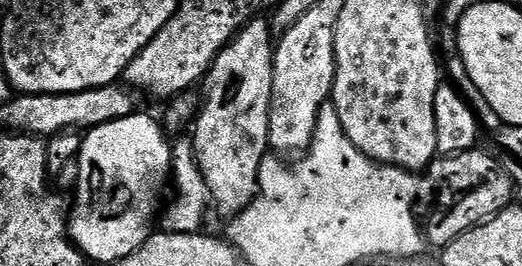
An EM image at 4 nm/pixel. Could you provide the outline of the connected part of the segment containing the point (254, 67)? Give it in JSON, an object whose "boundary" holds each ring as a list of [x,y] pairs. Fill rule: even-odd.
{"boundary":[[[253,19],[233,37],[229,45],[219,53],[216,62],[209,69],[207,77],[202,82],[204,88],[204,105],[199,106],[198,116],[195,118],[196,162],[210,194],[211,204],[224,219],[231,219],[250,204],[256,196],[256,180],[260,165],[269,156],[268,128],[270,127],[270,103],[272,102],[272,88],[274,87],[274,67],[272,54],[274,52],[274,36],[268,30],[268,25],[261,19]]]}

